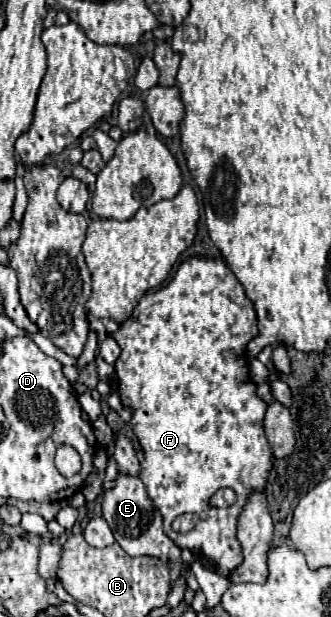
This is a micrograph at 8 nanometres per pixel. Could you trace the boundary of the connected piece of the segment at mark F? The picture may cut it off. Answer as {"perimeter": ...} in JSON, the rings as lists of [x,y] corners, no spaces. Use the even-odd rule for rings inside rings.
{"perimeter":[[[191,257],[185,263],[181,263],[181,267],[177,269],[173,281],[167,283],[163,289],[143,295],[143,299],[139,301],[139,305],[133,311],[133,317],[127,319],[125,323],[121,323],[121,329],[111,335],[119,343],[119,347],[121,347],[121,355],[115,361],[115,373],[117,373],[117,379],[119,379],[121,401],[123,401],[123,405],[133,407],[133,417],[131,417],[129,425],[131,425],[131,429],[133,429],[135,437],[139,439],[139,443],[143,447],[143,453],[145,453],[145,461],[141,463],[139,477],[145,483],[147,493],[153,499],[155,507],[161,511],[163,523],[165,523],[165,533],[173,539],[173,543],[177,547],[181,547],[181,549],[191,549],[193,553],[201,555],[207,561],[213,561],[215,571],[221,573],[221,575],[229,575],[229,571],[235,569],[241,563],[241,547],[239,547],[239,541],[235,537],[235,533],[237,533],[237,515],[241,513],[241,509],[243,509],[251,489],[259,489],[259,491],[265,489],[265,483],[267,483],[267,477],[269,477],[269,471],[271,471],[273,451],[271,451],[271,447],[267,443],[267,437],[263,433],[263,417],[265,417],[267,403],[263,403],[255,395],[255,383],[249,379],[247,359],[245,359],[245,347],[257,335],[259,335],[259,331],[257,331],[257,317],[255,317],[253,303],[245,297],[245,291],[243,291],[241,283],[237,281],[237,277],[233,275],[233,271],[221,259],[197,259],[197,257]],[[223,487],[233,489],[237,493],[237,501],[231,507],[227,507],[227,509],[213,509],[213,507],[209,507],[209,497],[215,491],[223,489]],[[183,513],[197,513],[199,515],[199,523],[189,533],[177,533],[171,527],[171,521],[175,517],[183,515]]]}

